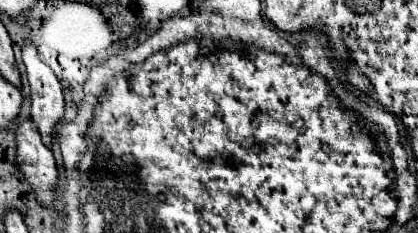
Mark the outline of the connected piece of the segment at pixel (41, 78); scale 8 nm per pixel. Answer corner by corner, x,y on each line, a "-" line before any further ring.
22,48
30,88
32,88
32,120
38,126
42,142
52,146
52,130
64,116
64,96
56,74
38,58
34,48

